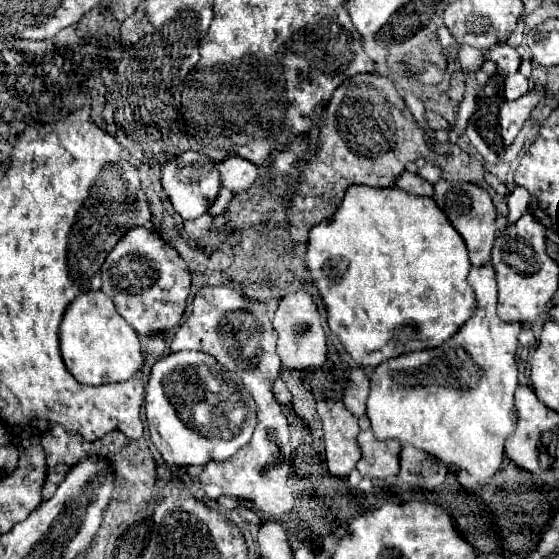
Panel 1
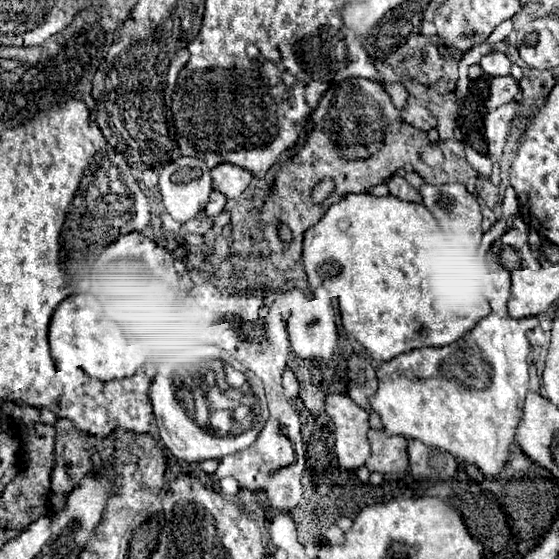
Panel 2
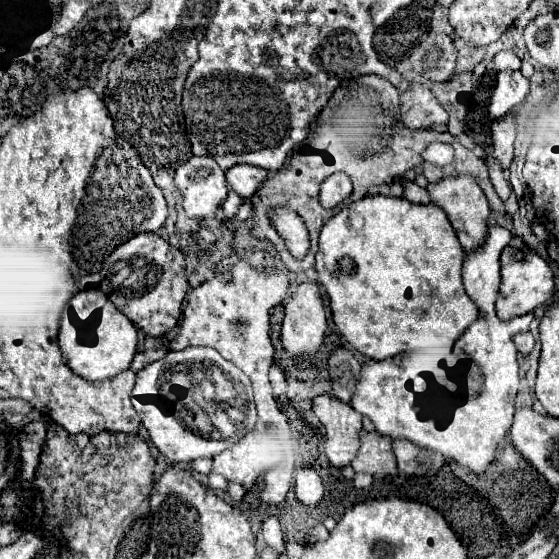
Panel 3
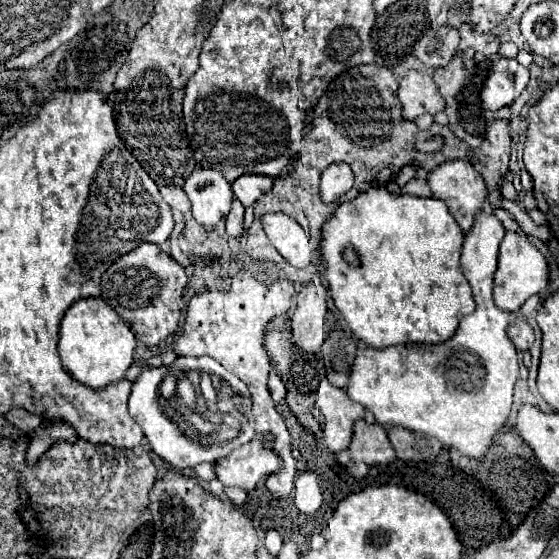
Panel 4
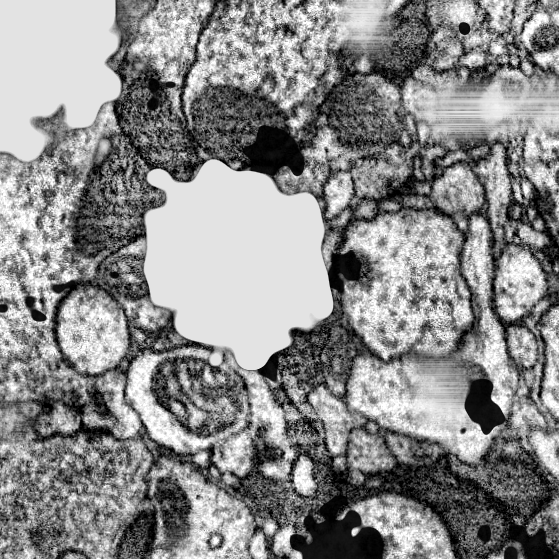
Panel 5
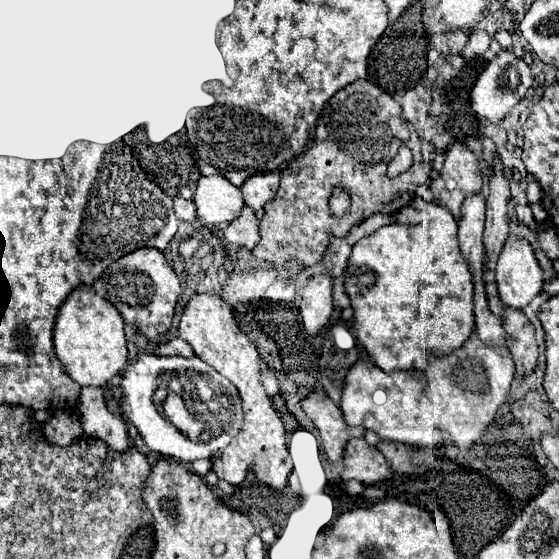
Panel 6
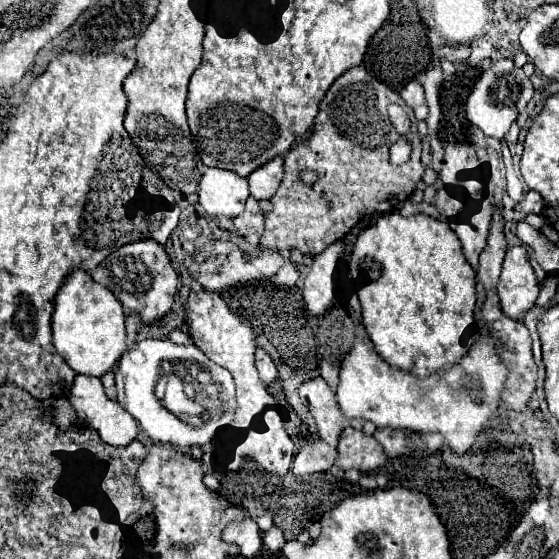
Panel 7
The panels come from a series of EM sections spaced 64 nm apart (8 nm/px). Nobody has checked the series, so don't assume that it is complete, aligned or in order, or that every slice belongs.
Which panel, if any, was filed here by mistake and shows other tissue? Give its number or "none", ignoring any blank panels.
none

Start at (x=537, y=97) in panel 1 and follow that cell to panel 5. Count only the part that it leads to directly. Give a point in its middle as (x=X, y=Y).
(x=493, y=171)

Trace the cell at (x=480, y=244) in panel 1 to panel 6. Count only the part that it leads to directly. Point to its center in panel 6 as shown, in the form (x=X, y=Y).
(x=462, y=176)

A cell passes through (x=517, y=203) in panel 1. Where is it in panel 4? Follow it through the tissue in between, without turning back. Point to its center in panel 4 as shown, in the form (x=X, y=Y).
(x=431, y=389)

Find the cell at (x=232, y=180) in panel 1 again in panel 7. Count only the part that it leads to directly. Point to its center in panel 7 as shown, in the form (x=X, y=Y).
(x=265, y=181)

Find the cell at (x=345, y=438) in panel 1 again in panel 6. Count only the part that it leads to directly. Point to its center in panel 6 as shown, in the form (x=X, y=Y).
(x=335, y=432)

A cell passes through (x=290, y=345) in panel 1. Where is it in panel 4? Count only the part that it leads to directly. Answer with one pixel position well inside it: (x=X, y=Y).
(x=310, y=322)

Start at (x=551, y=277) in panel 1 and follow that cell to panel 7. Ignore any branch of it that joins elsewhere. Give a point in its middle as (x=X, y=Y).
(x=518, y=286)

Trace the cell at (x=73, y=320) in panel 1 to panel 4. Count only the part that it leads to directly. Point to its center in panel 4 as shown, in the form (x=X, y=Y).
(x=96, y=346)

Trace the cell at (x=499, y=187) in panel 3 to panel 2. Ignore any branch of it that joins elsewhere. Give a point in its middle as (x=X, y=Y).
(x=481, y=164)

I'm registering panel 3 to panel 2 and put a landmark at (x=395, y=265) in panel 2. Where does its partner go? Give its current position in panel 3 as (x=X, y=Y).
(x=406, y=262)

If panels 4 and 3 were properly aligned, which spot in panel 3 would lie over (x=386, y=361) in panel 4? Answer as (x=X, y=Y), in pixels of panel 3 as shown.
(x=387, y=371)

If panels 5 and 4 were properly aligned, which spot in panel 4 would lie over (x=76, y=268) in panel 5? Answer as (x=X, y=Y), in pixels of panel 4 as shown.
(x=77, y=278)

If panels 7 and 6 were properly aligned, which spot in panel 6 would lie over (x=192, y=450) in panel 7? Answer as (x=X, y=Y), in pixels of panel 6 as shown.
(x=192, y=460)

